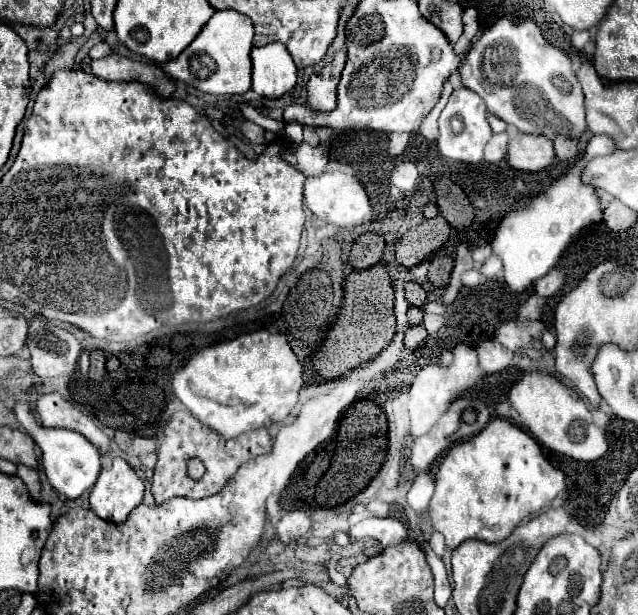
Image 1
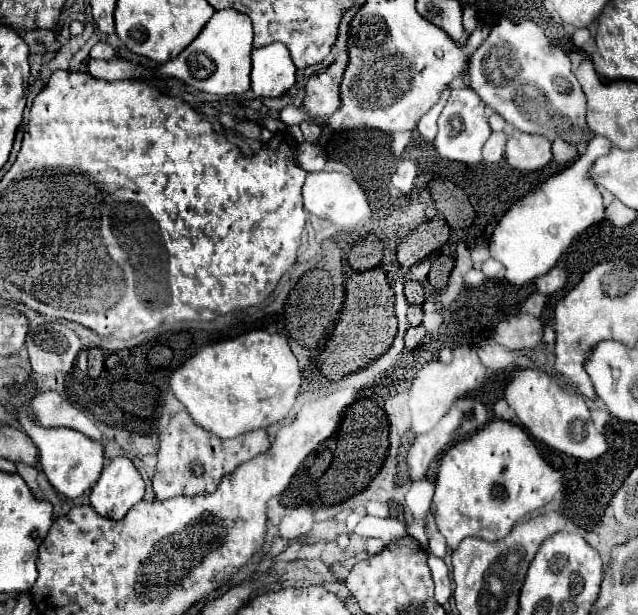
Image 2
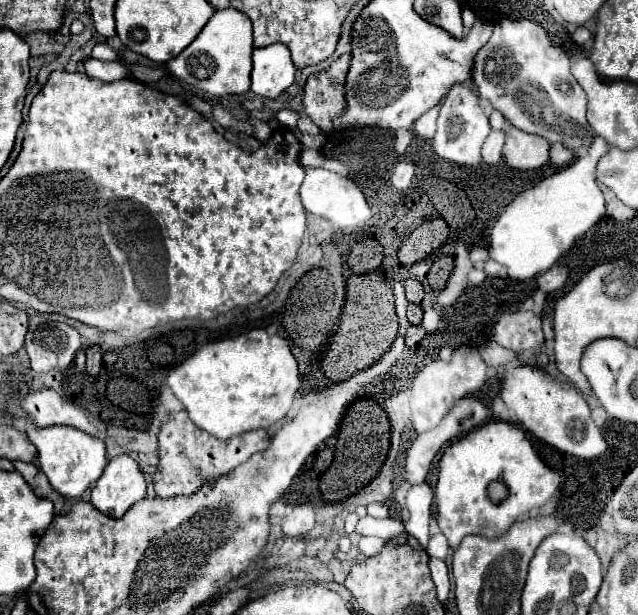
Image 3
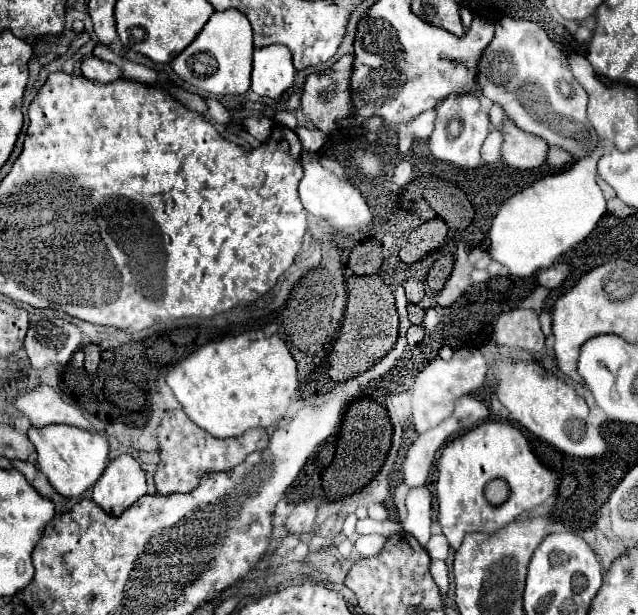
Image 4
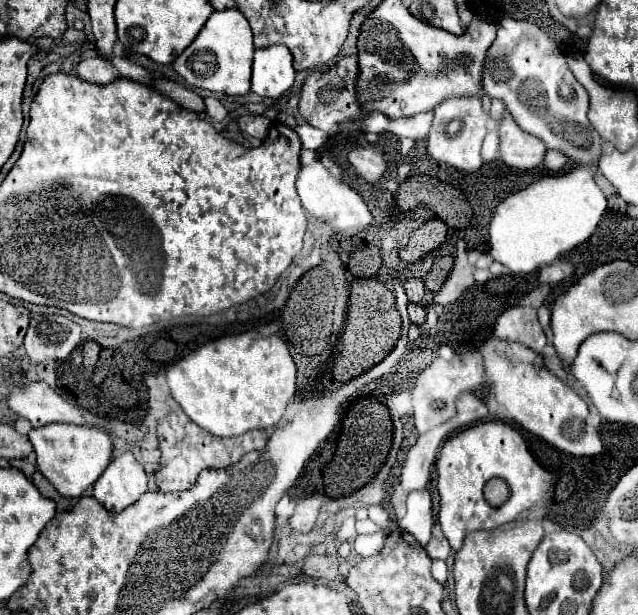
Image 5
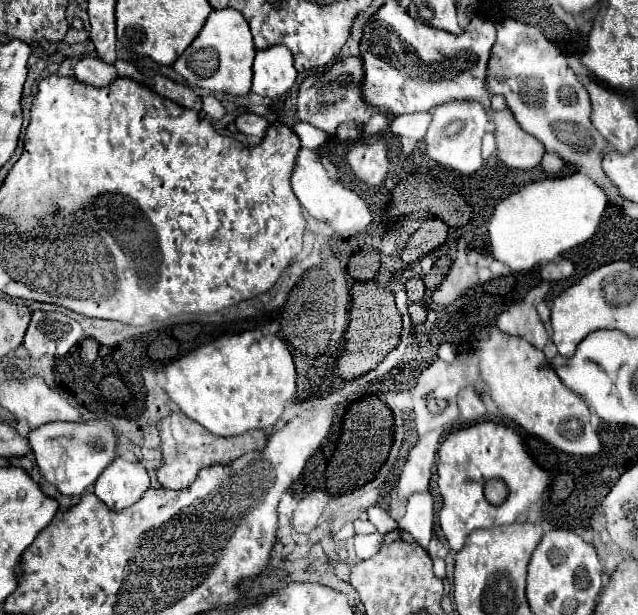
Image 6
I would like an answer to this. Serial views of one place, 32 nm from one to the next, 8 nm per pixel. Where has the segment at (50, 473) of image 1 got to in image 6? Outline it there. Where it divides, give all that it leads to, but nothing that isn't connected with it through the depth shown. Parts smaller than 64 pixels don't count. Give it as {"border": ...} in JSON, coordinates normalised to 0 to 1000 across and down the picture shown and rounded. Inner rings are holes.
{"border":[[[82,686],[47,699],[47,725],[56,738],[56,754],[66,774],[91,793],[100,807],[125,807],[138,790],[150,784],[160,764],[179,748],[182,702],[169,686]]]}

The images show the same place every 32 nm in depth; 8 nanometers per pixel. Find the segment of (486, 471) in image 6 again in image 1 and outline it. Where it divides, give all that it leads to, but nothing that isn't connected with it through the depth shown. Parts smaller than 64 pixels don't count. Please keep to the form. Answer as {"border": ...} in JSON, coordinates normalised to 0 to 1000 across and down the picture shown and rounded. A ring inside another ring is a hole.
{"border":[[[777,680],[752,706],[715,722],[696,741],[671,836],[680,862],[696,868],[699,888],[708,894],[737,875],[787,881],[824,839],[862,823],[887,793],[884,777],[884,767],[856,748],[837,712],[796,683]]]}

